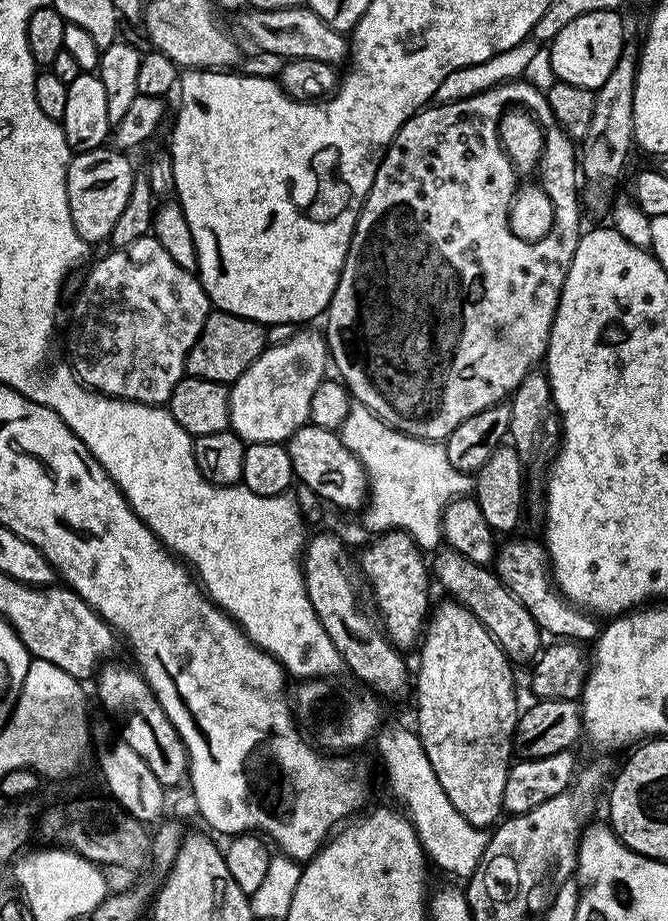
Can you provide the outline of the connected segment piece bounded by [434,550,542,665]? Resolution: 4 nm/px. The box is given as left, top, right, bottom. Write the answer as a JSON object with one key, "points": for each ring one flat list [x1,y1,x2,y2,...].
{"points":[[451,550,437,551,434,557,435,583,437,580,451,599,472,611,474,618,486,626,494,642,498,642,498,646,508,655,509,661,517,665,535,661,542,651,542,633,538,622,534,622,530,610,526,610,526,606,522,606,522,602,518,602,512,591,496,577,495,571,491,567,470,562,470,558]]}

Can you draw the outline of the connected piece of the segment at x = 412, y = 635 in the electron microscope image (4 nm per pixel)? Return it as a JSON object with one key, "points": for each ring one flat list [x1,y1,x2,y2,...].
{"points":[[403,531,382,532,375,537,373,544,358,556,358,568,368,579,368,584,372,587,372,596,376,599,375,611,382,621,382,627,389,640,401,650,407,648,415,649,422,636,422,629,430,615,430,603,428,604,428,580,430,584,430,564,424,561,425,553,421,551,419,545,415,543,410,533]]}

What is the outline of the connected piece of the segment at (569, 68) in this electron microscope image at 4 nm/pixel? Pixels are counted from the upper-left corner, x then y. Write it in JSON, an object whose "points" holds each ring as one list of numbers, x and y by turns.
{"points":[[598,10,582,14,582,18,574,18,574,22,562,26,560,33,550,41,550,62,557,80,593,90,606,82,626,45,624,20,620,15,619,11]]}

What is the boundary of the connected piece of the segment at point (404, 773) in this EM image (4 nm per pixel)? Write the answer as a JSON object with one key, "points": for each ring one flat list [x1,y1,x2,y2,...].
{"points":[[387,724,377,731,374,745,388,775,388,788,396,795,395,803,406,813,424,846,427,859,435,867,437,864,452,876,472,877,481,867,489,833,466,822,466,818,454,810,454,802,446,798,446,790,442,790,438,774,434,774,434,766,430,766,430,758,426,758,419,735,409,725,408,729,404,724]]}

